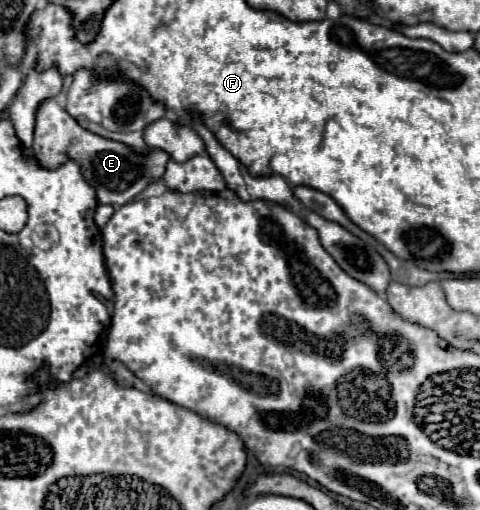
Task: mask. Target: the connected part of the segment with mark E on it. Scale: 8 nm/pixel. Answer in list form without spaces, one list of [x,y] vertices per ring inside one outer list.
[[[46,99],[38,109],[32,151],[38,161],[46,165],[46,169],[50,169],[50,165],[58,165],[58,161],[66,161],[66,157],[74,157],[82,165],[82,173],[90,177],[90,185],[98,189],[98,201],[110,205],[126,205],[148,185],[162,179],[170,161],[170,155],[162,149],[148,149],[146,153],[136,153],[124,143],[100,137],[84,129],[54,99]]]

